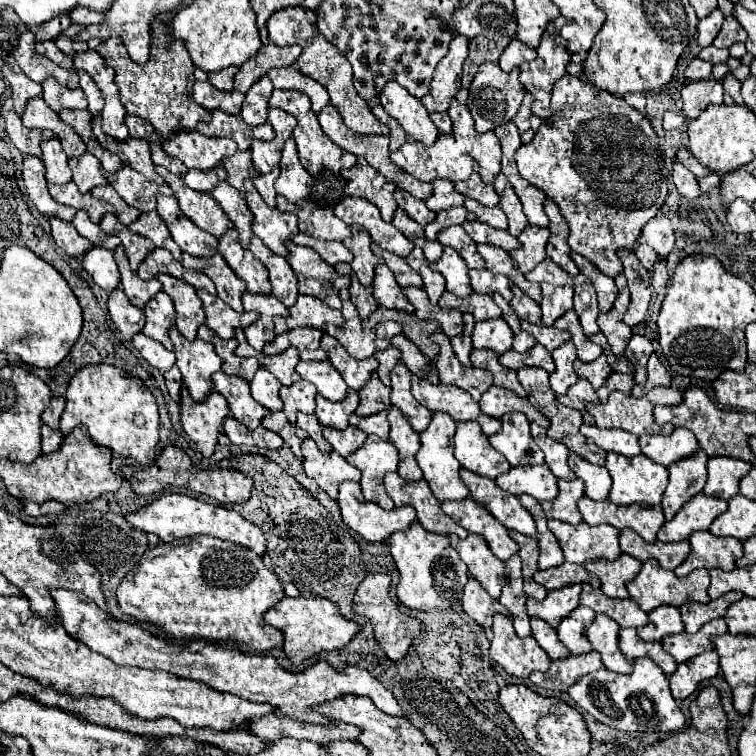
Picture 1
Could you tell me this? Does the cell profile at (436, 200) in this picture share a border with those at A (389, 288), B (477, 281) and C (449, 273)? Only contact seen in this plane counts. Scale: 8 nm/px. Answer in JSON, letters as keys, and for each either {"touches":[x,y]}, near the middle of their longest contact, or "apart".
{"A":"apart","B":"apart","C":"apart"}

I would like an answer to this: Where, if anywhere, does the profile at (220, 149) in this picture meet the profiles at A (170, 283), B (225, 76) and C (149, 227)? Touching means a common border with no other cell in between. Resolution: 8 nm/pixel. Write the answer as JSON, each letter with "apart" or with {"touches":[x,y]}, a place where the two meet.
{"A":"apart","B":"apart","C":"apart"}

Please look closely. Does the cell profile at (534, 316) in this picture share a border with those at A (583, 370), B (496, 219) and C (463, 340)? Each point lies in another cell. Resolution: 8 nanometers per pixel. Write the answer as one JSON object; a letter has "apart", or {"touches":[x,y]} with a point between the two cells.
{"A":"apart","B":"apart","C":"apart"}

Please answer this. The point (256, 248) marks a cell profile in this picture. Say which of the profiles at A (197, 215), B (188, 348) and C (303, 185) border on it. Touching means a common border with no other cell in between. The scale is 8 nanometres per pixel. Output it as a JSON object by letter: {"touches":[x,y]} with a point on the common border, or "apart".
{"A":"apart","B":"apart","C":"apart"}

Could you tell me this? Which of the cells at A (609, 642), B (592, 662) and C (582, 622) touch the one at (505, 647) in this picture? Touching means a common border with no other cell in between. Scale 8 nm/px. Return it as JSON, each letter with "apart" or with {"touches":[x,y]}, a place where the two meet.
{"A":"apart","B":{"touches":[540,670]},"C":"apart"}

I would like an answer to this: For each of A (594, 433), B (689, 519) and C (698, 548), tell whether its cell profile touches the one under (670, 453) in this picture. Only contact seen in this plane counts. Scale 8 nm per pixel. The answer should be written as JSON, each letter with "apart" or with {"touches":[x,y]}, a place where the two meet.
{"A":{"touches":[639,445]},"B":"apart","C":"apart"}

